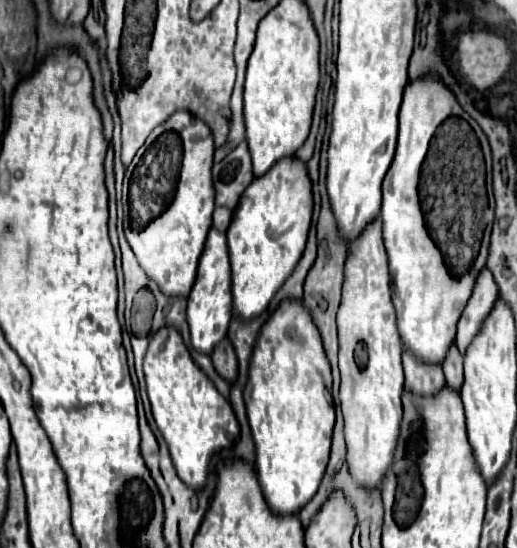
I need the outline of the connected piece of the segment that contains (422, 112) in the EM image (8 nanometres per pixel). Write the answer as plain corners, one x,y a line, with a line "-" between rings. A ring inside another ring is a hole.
424,75
416,81
410,81
404,89
404,99
400,107
400,127
398,127
398,147
396,157
384,177
382,185
382,221
384,221
384,245
390,259
390,275
392,275
392,301
398,315
398,331
402,343
422,361
426,363
442,363
448,347
456,337
456,323
466,307
468,297
474,287
474,269
482,269
486,265
488,241
482,241
480,253
476,261
472,261
472,269
464,273
464,277
452,277
448,267
444,265
444,257
436,249
432,237
428,237
428,229
424,225
424,215
420,213
420,197
416,193
420,181
420,161
424,161
424,153
428,151
428,141
432,133
436,133
436,125
450,117
452,113
460,113
460,103
456,95
442,83
436,75

